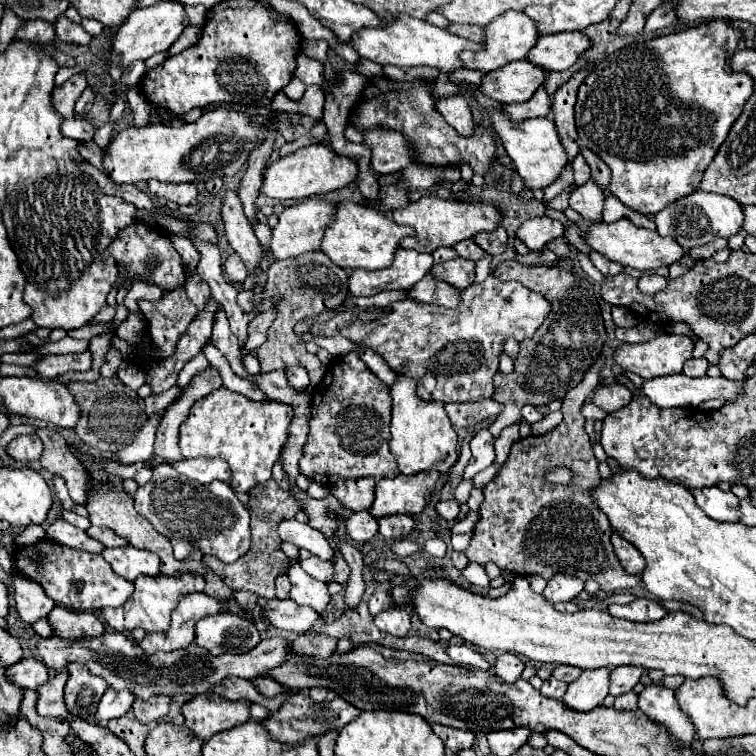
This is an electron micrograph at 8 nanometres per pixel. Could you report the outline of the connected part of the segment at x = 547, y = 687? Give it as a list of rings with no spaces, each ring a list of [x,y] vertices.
[[[553,678],[545,680],[543,686],[541,686],[541,694],[547,696],[547,698],[555,698],[555,700],[561,700],[565,690],[567,690],[567,684],[559,682],[559,680],[553,680]]]

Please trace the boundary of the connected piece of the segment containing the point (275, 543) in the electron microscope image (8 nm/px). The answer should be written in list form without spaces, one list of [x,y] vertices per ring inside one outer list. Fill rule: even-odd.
[[[272,478],[255,486],[248,494],[247,510],[251,514],[251,524],[253,524],[253,548],[233,564],[225,564],[215,556],[205,556],[203,562],[215,574],[219,574],[231,590],[247,590],[261,598],[275,598],[275,578],[291,562],[291,558],[281,550],[281,538],[277,528],[279,528],[279,522],[295,518],[295,514],[299,512],[299,502],[287,496]]]

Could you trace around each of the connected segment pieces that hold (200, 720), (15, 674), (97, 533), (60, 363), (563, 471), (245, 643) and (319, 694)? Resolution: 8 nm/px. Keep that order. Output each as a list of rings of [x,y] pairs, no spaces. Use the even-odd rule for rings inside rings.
[[[219,694],[195,696],[181,708],[187,728],[201,740],[249,720],[249,702],[231,702]]]
[[[25,658],[25,660],[9,666],[5,674],[15,686],[31,688],[31,690],[45,684],[45,680],[49,680],[47,666],[43,662],[39,662],[39,660],[35,660],[35,658]]]
[[[91,526],[89,530],[87,530],[87,534],[91,536],[91,538],[95,538],[95,540],[99,540],[103,546],[107,546],[107,548],[117,548],[117,546],[125,546],[127,544],[127,540],[125,538],[121,538],[121,536],[117,536],[113,530],[109,530],[109,528],[99,528],[99,526]]]
[[[91,352],[63,354],[63,356],[41,356],[31,366],[43,378],[55,378],[69,370],[91,370]]]
[[[555,466],[555,468],[549,468],[549,470],[547,470],[545,480],[551,482],[551,484],[571,484],[573,476],[575,476],[575,474],[573,474],[567,466]]]
[[[229,612],[203,616],[195,630],[195,642],[213,656],[225,652],[249,652],[257,646],[257,640],[261,640],[259,628],[253,622]]]
[[[311,688],[309,696],[311,696],[311,700],[325,702],[325,700],[333,700],[337,694],[333,690],[329,690],[329,688]]]

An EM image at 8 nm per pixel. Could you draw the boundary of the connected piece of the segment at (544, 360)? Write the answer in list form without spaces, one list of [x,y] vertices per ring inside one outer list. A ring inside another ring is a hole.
[[[517,260],[501,262],[495,272],[499,280],[515,280],[523,286],[541,292],[553,300],[553,312],[545,324],[535,332],[533,338],[523,340],[519,346],[519,356],[511,374],[495,374],[495,400],[503,404],[503,412],[497,416],[493,424],[489,424],[489,432],[493,438],[499,438],[501,430],[517,424],[521,420],[521,408],[525,404],[545,406],[551,400],[563,400],[565,392],[575,388],[593,362],[603,352],[603,344],[607,340],[607,330],[601,318],[601,308],[597,304],[597,296],[593,292],[591,282],[583,272],[567,272],[561,268],[535,268],[525,266]]]

